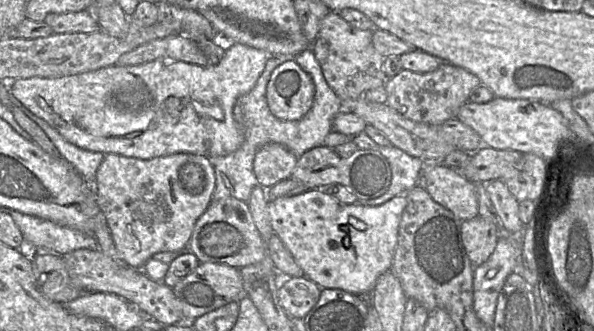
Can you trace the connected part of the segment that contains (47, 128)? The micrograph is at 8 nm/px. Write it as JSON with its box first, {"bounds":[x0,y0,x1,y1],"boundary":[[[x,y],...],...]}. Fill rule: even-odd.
{"bounds":[30,112,105,183],"boundary":[[[31,112],[30,116],[37,122],[40,130],[48,136],[59,150],[63,159],[70,163],[87,181],[95,183],[97,170],[105,154],[86,150],[70,143],[46,121]]]}

